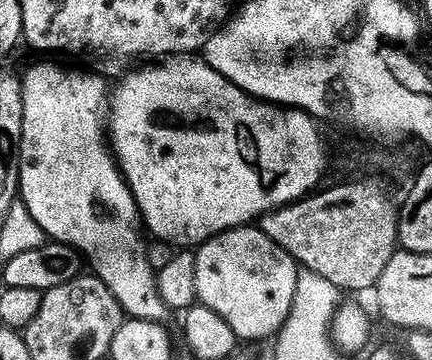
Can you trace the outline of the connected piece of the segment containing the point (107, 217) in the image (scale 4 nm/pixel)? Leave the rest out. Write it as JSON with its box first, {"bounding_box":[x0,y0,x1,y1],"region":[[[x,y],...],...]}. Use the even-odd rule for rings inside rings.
{"bounding_box":[16,59,170,322],"region":[[[40,59],[27,69],[22,79],[20,77],[16,143],[17,167],[18,161],[20,163],[18,195],[47,238],[75,243],[86,253],[93,274],[115,292],[128,317],[167,322],[170,312],[155,294],[155,271],[150,269],[145,258],[146,242],[136,215],[136,205],[121,183],[103,142],[103,113],[108,105],[109,88],[107,80],[98,75],[101,74],[52,59]]]}

